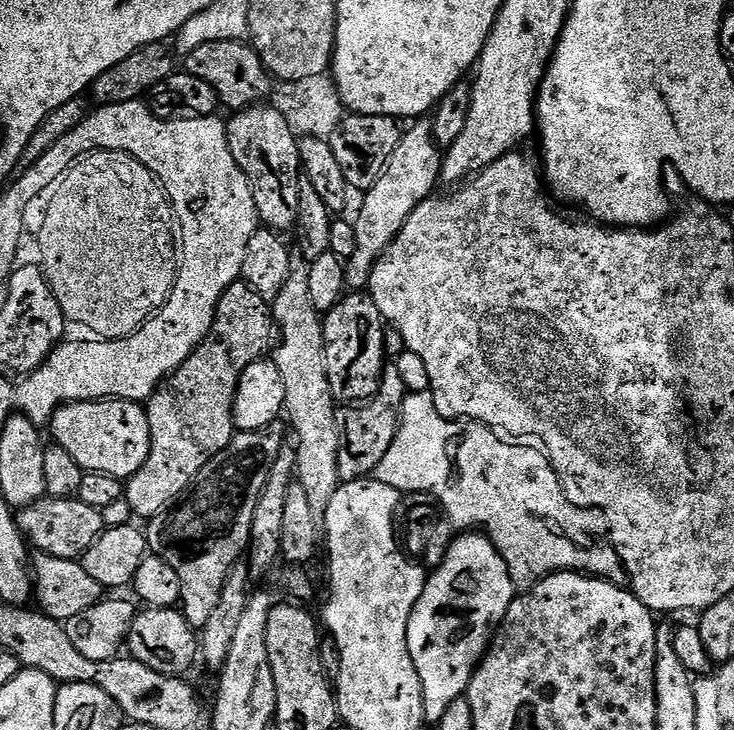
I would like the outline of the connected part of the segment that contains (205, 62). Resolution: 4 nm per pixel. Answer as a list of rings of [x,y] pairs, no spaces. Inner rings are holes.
[[[227,40],[226,42],[206,42],[206,46],[198,46],[198,50],[190,50],[182,60],[183,71],[194,74],[194,78],[202,78],[202,82],[210,82],[216,92],[217,101],[231,110],[243,110],[267,101],[273,93],[274,77],[262,62],[251,43],[243,40]]]

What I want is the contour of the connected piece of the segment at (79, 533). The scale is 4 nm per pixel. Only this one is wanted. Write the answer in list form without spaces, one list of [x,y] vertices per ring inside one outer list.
[[[45,498],[19,509],[15,517],[20,533],[37,553],[74,561],[79,561],[105,530],[100,509],[86,506],[86,502],[79,498],[71,500]]]

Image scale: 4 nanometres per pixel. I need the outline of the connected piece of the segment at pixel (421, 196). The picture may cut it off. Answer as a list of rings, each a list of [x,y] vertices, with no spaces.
[[[428,118],[417,119],[413,124],[416,125],[409,132],[407,129],[401,135],[398,147],[394,149],[394,154],[390,154],[390,162],[386,162],[386,170],[378,182],[363,193],[360,213],[354,216],[356,245],[344,270],[344,282],[349,289],[367,289],[373,266],[394,242],[402,226],[406,226],[406,218],[410,218],[416,207],[437,191],[436,183],[441,183],[442,149],[436,145],[434,125]]]

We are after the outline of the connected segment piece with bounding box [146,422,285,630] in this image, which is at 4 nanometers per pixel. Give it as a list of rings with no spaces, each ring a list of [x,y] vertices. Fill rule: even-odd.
[[[277,422],[262,430],[237,431],[226,450],[222,450],[214,459],[206,462],[204,469],[197,474],[194,482],[182,493],[179,500],[163,515],[153,516],[147,521],[146,535],[151,555],[160,556],[178,574],[178,581],[181,583],[178,611],[194,630],[202,630],[206,626],[210,613],[218,604],[222,586],[226,586],[228,570],[241,563],[242,557],[247,553],[250,530],[254,522],[254,506],[258,506],[262,486],[266,486],[266,476],[270,474],[270,466],[274,466],[280,453],[283,427],[285,428],[283,423]]]

